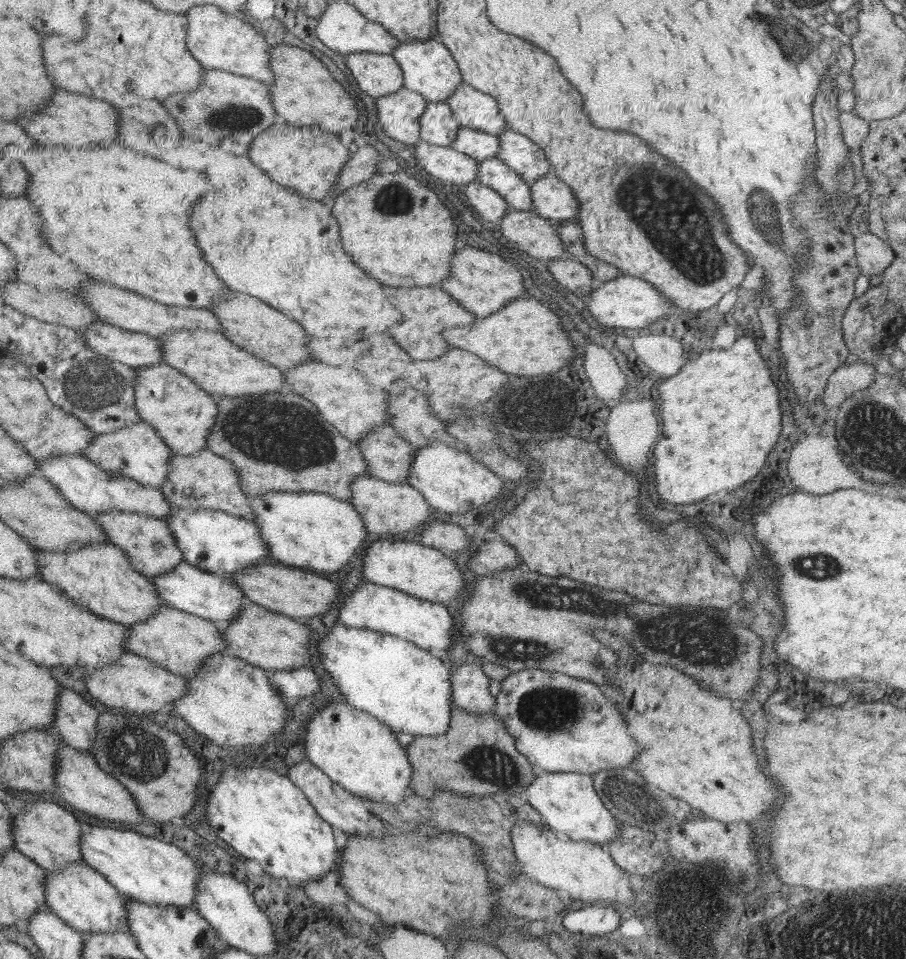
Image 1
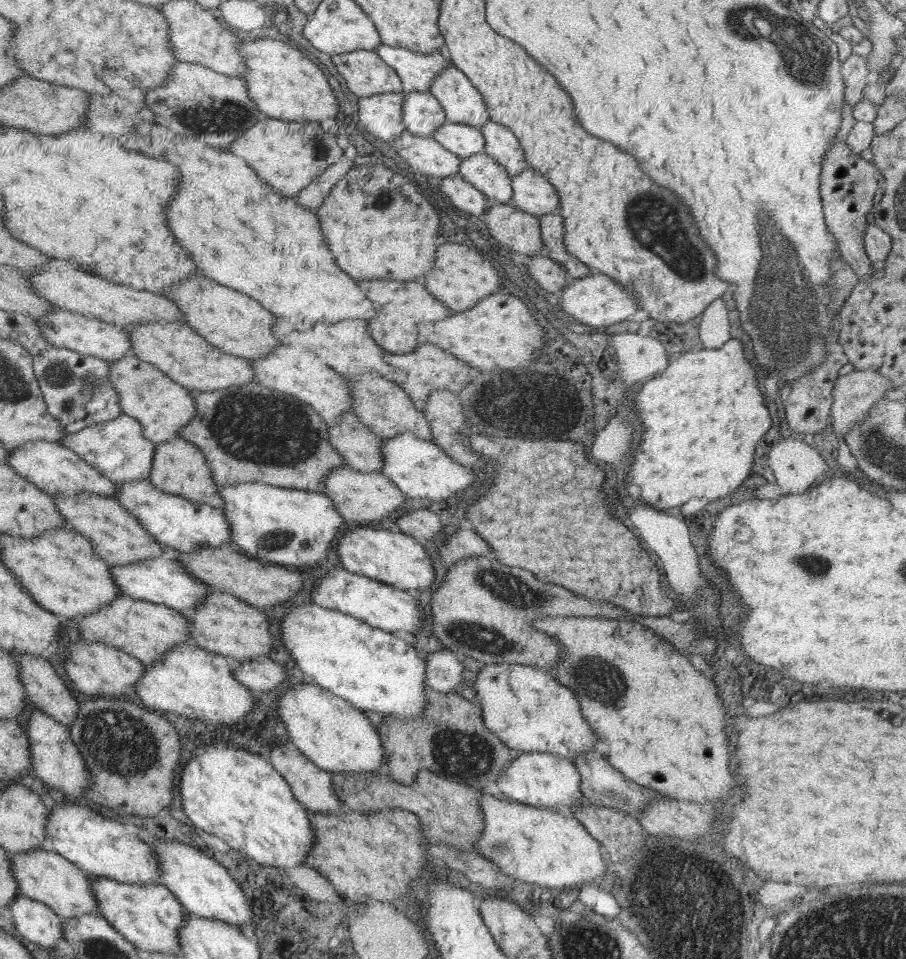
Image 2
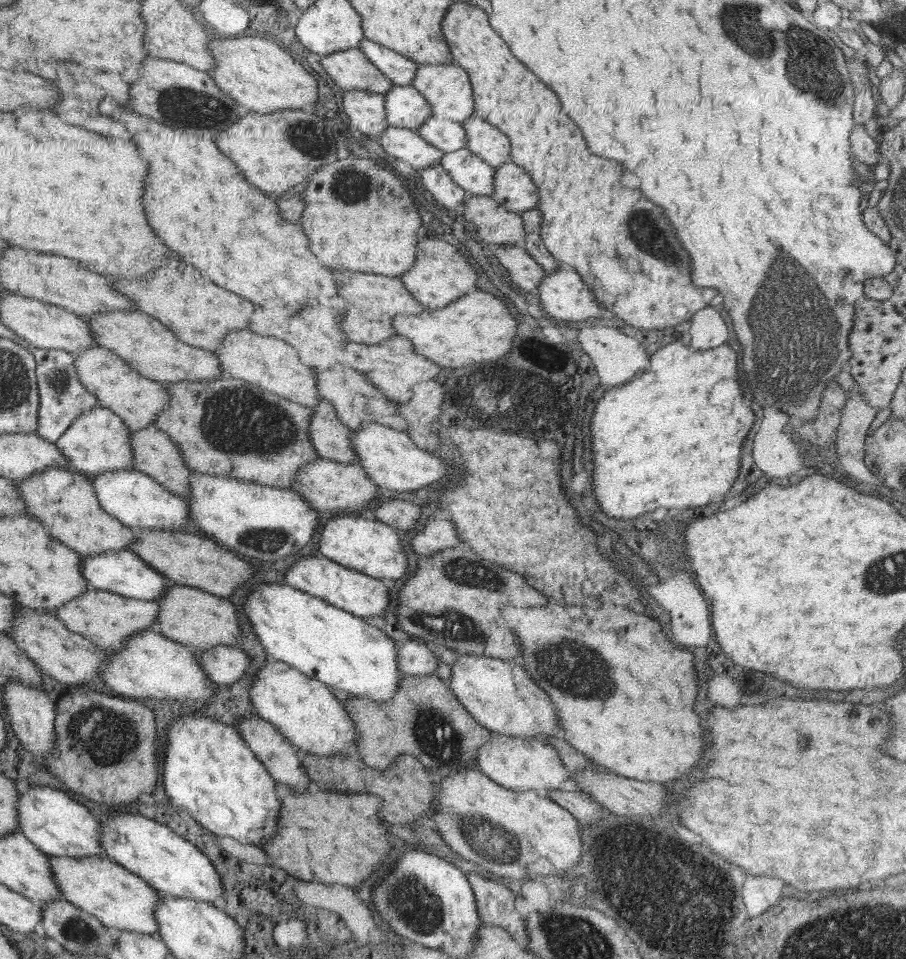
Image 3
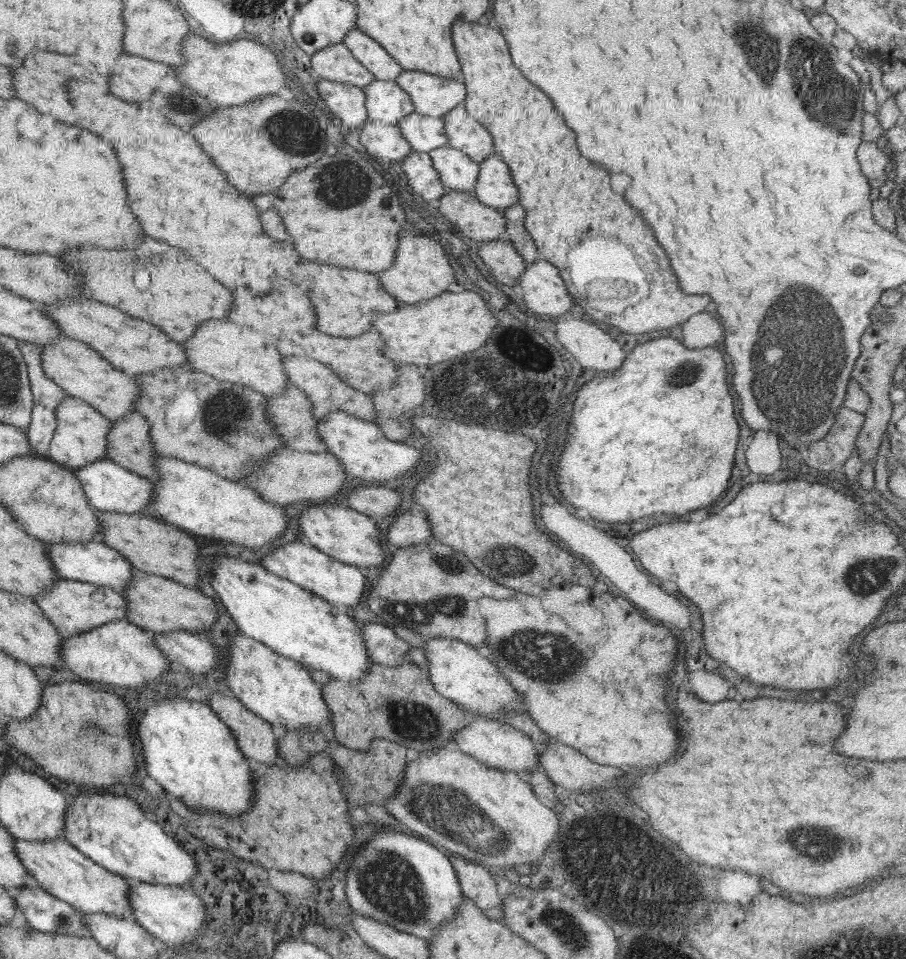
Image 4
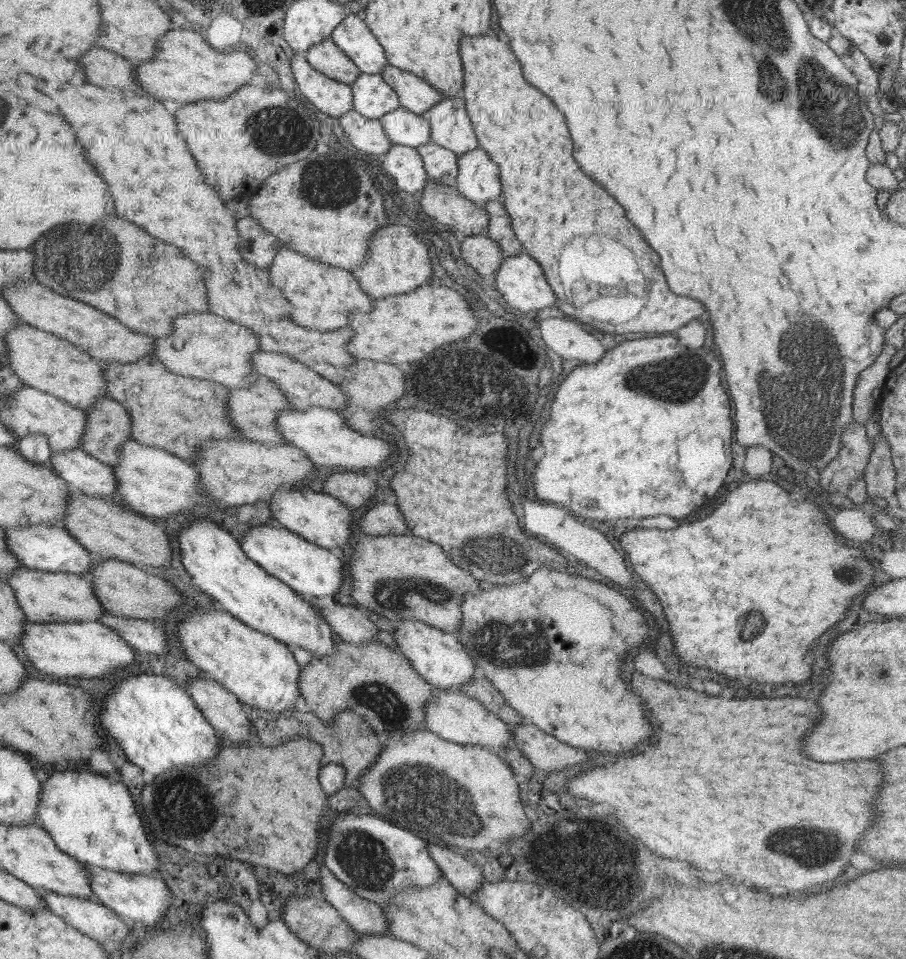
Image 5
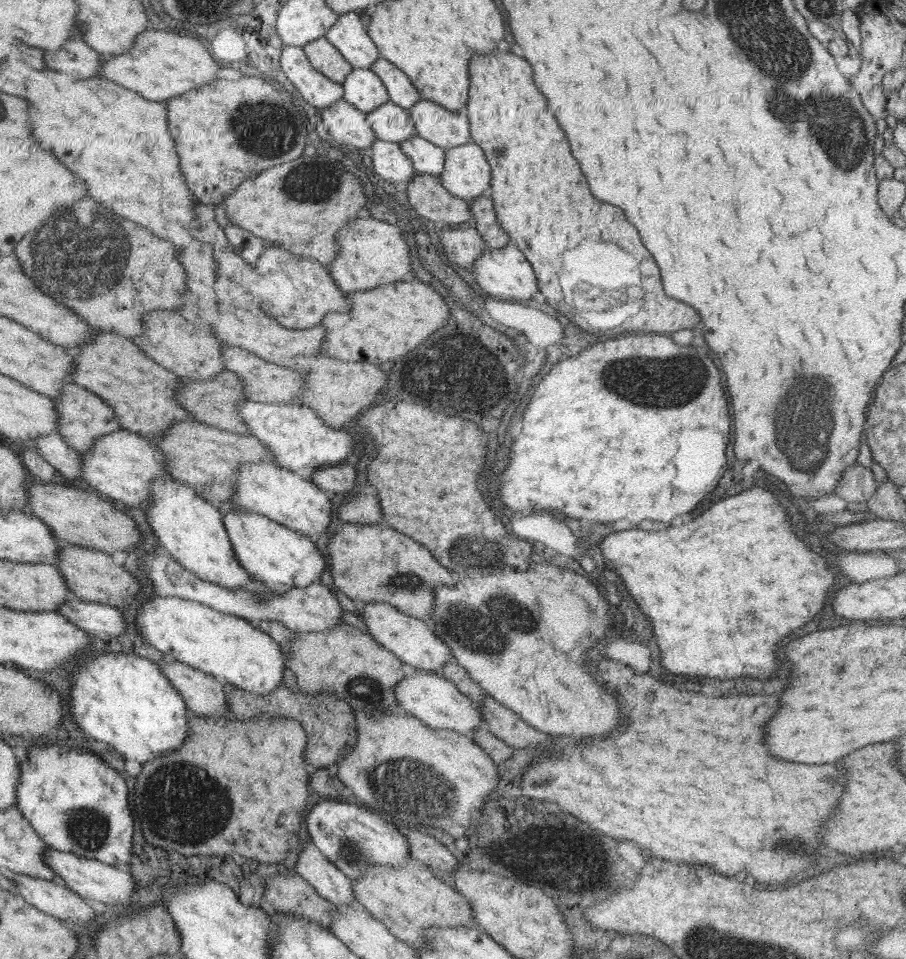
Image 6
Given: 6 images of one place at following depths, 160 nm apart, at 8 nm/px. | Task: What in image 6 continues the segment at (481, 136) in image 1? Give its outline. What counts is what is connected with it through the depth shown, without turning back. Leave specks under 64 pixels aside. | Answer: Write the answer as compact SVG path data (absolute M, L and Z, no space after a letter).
M389 100L365 113L365 120L374 134L374 139L399 144L415 135L415 126L410 120L408 109Z

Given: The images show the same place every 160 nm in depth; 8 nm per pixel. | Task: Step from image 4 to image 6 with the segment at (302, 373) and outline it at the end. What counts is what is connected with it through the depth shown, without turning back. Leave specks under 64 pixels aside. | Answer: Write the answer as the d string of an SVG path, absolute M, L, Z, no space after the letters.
M233 345L223 346L222 360L224 368L234 372L241 380L242 391L249 401L261 403L299 403L301 402L302 389L305 388L305 377L298 371L292 371L283 365L271 363L269 360L259 358L252 351L244 347Z

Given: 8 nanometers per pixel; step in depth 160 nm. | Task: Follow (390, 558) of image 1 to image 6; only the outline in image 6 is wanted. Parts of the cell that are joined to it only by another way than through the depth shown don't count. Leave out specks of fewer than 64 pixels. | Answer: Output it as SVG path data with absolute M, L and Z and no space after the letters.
M271 461L248 462L236 470L234 481L236 491L231 503L235 502L241 510L282 523L283 526L312 539L318 534L329 534L329 522L334 510L331 501L315 483L303 479L295 471L278 467Z

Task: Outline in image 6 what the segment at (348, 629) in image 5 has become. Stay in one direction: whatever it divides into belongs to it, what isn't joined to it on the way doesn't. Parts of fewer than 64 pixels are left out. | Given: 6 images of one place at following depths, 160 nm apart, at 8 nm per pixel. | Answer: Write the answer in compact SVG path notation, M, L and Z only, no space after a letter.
M162 548L145 553L142 560L143 563L140 566L152 584L151 590L154 590L154 594L158 596L179 597L193 602L200 602L211 607L212 610L237 615L239 618L252 623L275 621L289 631L298 633L327 632L343 623L341 619L342 609L335 599L335 595L320 583L314 582L303 588L293 586L287 593L284 592L280 595L272 593L268 598L258 598L258 594L254 594L248 588L234 588L234 590L231 590L199 578L193 571L187 570Z

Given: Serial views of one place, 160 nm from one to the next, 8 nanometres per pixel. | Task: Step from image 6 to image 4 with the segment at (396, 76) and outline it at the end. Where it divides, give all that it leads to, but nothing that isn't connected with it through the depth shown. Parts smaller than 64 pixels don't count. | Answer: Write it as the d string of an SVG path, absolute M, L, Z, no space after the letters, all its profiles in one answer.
M402 69L394 81L411 97L414 112L423 116L441 117L464 102L466 90L458 78Z

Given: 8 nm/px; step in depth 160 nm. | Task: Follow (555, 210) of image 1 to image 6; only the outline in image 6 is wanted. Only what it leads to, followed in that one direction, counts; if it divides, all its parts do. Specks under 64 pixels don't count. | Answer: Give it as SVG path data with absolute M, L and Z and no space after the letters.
M474 144L452 147L444 151L440 183L447 192L468 204L487 194L490 169L484 154Z

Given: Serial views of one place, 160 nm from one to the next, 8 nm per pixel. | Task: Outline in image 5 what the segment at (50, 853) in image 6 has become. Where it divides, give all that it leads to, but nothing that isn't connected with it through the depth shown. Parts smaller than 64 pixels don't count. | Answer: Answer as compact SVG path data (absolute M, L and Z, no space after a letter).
M83 864L90 879L91 894L96 903L114 910L118 916L132 920L133 924L159 927L161 918L165 916L172 901L171 892L159 876L147 877L139 874L125 874L123 872L105 870L99 866Z

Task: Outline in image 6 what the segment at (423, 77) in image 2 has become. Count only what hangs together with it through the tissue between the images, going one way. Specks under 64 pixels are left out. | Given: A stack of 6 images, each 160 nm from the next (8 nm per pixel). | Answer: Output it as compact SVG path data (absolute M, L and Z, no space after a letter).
M349 11L339 15L324 37L352 68L367 70L379 57L376 46L361 24L358 12Z

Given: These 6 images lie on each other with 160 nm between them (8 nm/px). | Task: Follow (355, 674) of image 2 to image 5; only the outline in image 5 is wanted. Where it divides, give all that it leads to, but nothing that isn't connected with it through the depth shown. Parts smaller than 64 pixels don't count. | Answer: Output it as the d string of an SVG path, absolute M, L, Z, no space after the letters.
M195 517L189 527L181 529L177 544L181 564L191 582L215 600L218 609L285 646L293 645L319 657L333 655L333 640L337 639L315 607L301 599L287 583L267 574L258 563L248 559L239 542L225 529L209 519Z

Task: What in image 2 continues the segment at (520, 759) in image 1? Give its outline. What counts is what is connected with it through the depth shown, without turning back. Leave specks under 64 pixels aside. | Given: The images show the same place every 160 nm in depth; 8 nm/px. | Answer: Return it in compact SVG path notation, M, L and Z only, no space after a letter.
M428 687L423 689L423 694L426 695L426 706L417 718L393 717L376 727L385 752L384 773L401 788L414 782L417 770L421 769L427 769L452 783L461 783L476 789L481 789L487 782L496 782L504 766L512 761L513 753L484 725L479 704L469 703L460 694L436 692Z

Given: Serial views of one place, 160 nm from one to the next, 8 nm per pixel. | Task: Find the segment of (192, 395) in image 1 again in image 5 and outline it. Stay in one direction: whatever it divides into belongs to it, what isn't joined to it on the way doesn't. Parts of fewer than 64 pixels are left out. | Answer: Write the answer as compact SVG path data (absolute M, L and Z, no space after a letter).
M23 322L3 333L3 340L10 367L25 386L46 391L81 410L92 408L98 398L107 396L102 363L74 343Z

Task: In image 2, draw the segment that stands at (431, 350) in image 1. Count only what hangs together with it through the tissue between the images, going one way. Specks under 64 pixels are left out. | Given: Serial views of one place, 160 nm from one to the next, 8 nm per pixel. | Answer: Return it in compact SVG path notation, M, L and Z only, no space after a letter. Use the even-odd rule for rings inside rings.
M371 280L371 282L359 282L365 284L365 296L377 304L383 306L383 310L378 312L379 316L367 322L367 330L371 334L371 338L383 346L383 350L407 350L413 352L413 348L417 346L417 332L418 330L413 326L420 321L437 321L450 316L451 311L441 302L436 301L435 298L427 296L428 292L424 286L417 284L417 282L383 282L383 280ZM407 318L407 320L405 320Z

